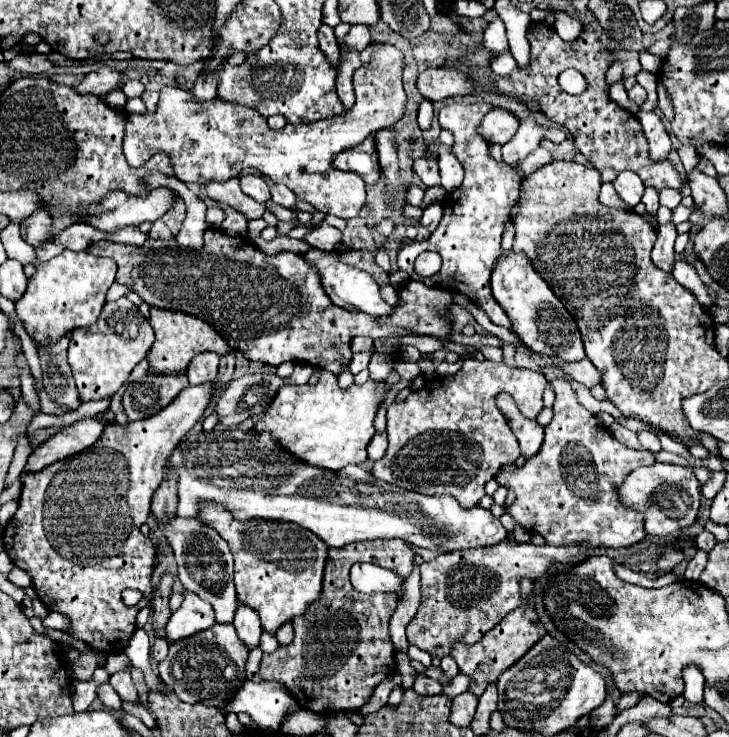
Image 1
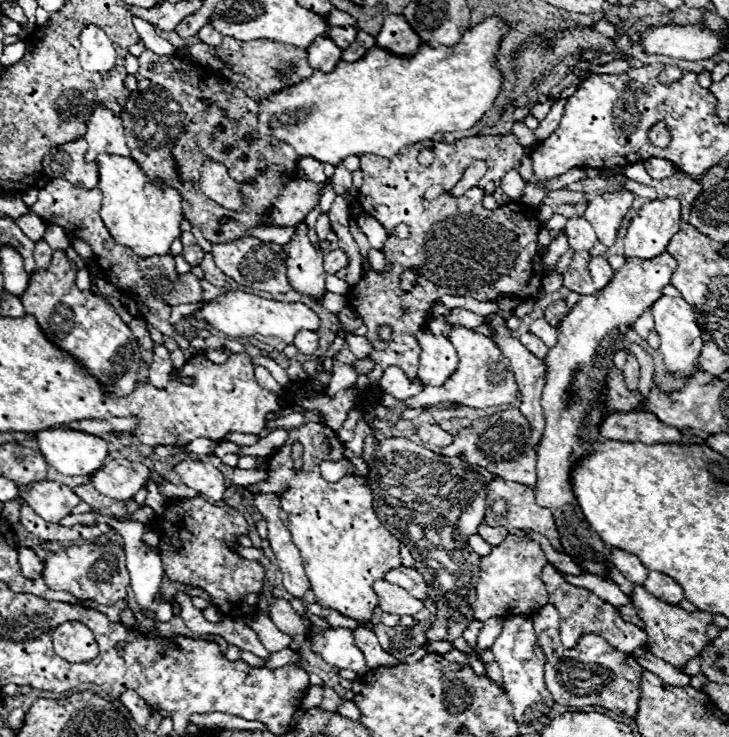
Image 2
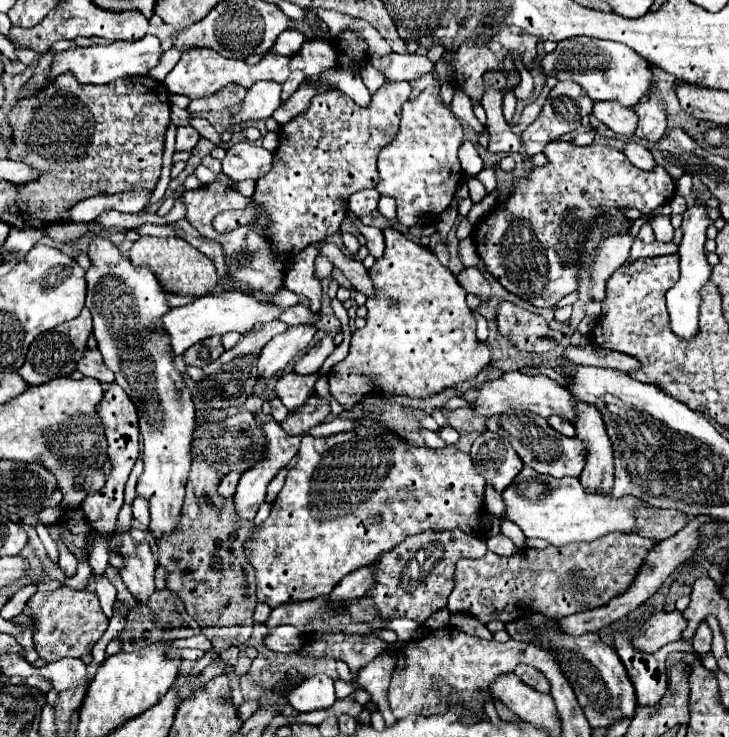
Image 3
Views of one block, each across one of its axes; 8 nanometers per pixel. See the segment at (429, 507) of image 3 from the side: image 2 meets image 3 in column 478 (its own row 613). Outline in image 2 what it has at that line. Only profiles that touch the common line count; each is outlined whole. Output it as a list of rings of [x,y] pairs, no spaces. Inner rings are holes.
[[[508,534],[500,546],[492,548],[490,556],[480,558],[478,596],[474,602],[474,620],[488,620],[492,616],[530,616],[534,610],[548,604],[548,592],[542,582],[542,568],[546,566],[540,544]]]

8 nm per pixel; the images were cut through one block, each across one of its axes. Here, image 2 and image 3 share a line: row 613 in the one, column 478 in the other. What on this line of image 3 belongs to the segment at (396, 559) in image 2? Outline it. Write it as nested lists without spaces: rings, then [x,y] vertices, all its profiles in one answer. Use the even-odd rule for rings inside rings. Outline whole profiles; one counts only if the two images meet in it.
[[[386,228],[384,238],[384,256],[370,268],[374,296],[366,300],[366,326],[352,334],[348,356],[332,368],[332,374],[328,374],[330,394],[346,410],[358,404],[362,396],[372,390],[382,390],[384,394],[408,394],[412,398],[426,398],[446,388],[454,388],[460,382],[476,378],[476,374],[480,374],[492,362],[492,348],[488,342],[476,338],[476,320],[466,304],[466,292],[456,282],[454,274],[444,268],[428,248],[408,240],[396,228]],[[390,298],[394,298],[398,306],[388,306]]]

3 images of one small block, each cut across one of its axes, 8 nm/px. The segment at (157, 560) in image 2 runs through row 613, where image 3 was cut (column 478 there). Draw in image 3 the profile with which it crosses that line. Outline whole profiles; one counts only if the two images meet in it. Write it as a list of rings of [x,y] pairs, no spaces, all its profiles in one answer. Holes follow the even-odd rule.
[[[464,140],[460,150],[458,150],[458,158],[460,158],[460,164],[462,164],[462,170],[468,174],[468,176],[476,176],[480,170],[482,170],[482,158],[478,154],[478,148],[474,142],[470,140]]]

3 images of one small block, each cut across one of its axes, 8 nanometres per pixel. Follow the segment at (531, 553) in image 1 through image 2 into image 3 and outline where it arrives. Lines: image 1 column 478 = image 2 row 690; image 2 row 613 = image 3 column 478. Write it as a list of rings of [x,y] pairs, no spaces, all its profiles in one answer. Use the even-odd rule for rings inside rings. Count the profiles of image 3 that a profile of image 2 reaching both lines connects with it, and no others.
[[[462,530],[448,532],[424,532],[406,538],[396,548],[380,554],[370,566],[374,568],[376,584],[366,590],[366,598],[372,598],[382,618],[410,618],[418,624],[444,608],[448,594],[452,592],[454,564],[460,558],[480,558],[486,554],[486,538],[464,534]]]

